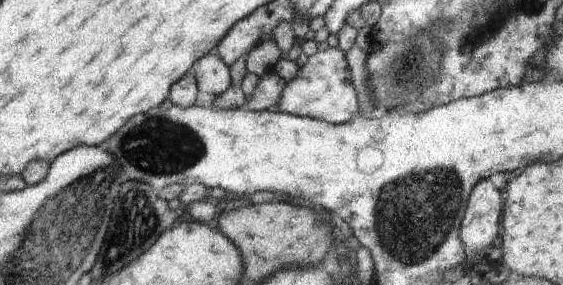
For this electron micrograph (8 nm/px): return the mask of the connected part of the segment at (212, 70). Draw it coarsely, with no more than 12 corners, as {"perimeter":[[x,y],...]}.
{"perimeter":[[214,52],[191,72],[198,89],[222,95],[231,87],[230,67]]}

